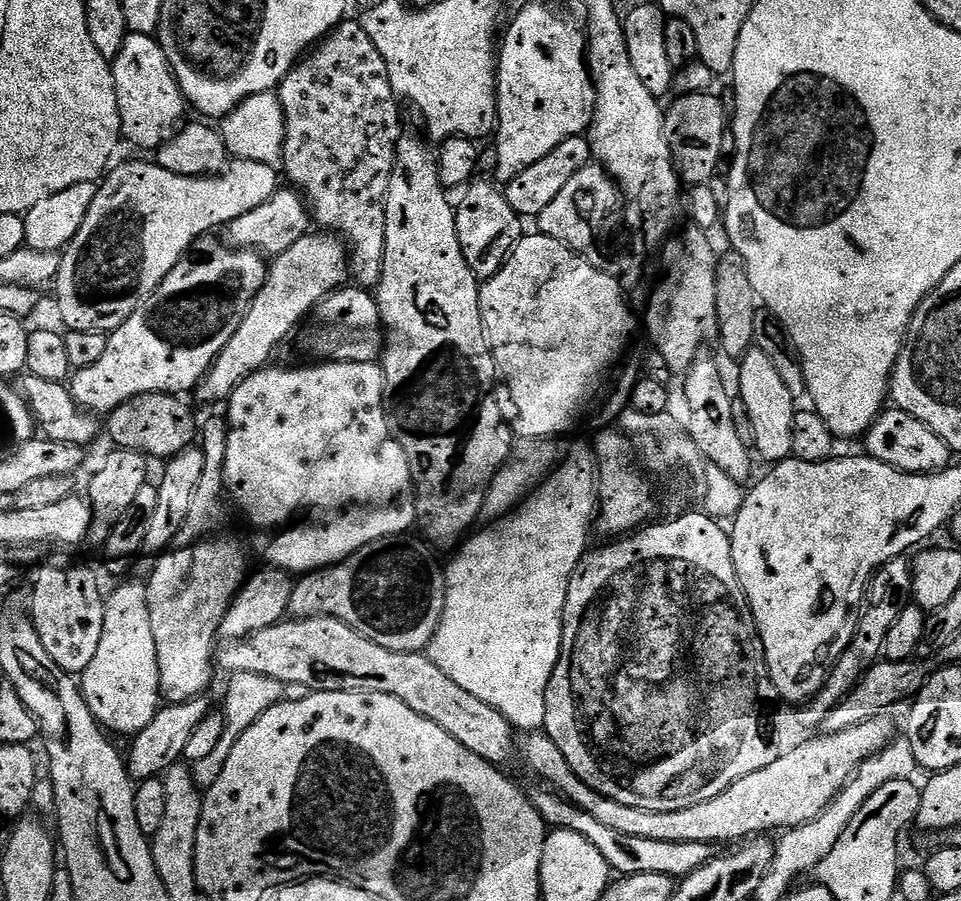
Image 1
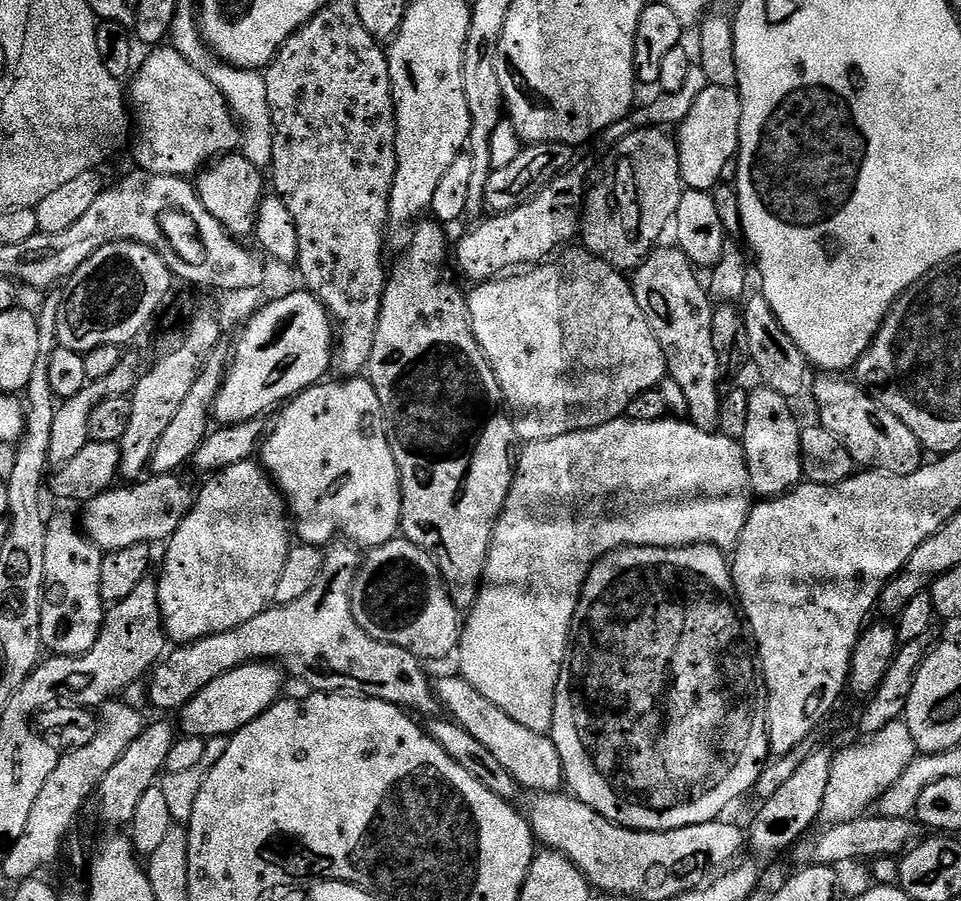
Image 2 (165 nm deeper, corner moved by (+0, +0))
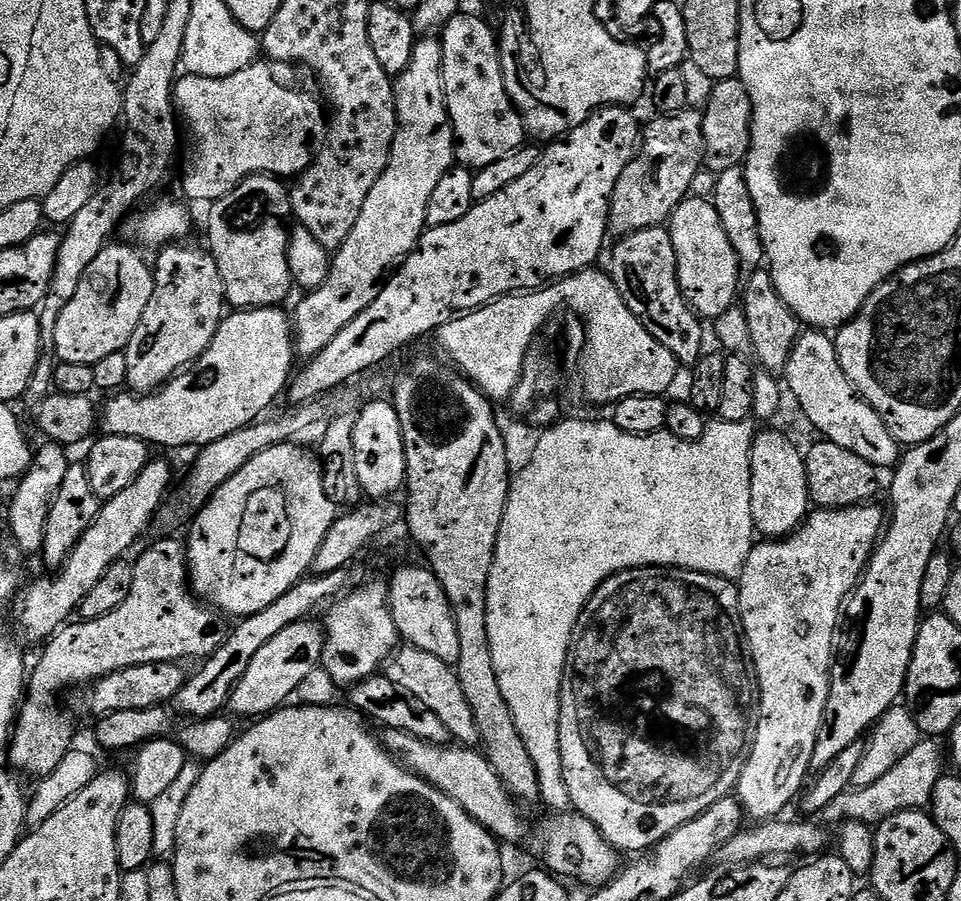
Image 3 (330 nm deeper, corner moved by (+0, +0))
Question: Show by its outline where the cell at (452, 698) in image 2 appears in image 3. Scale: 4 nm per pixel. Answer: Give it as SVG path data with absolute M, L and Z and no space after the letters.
M400 646L388 657L388 663L384 665L382 672L390 678L390 682L410 690L414 698L418 698L427 708L434 710L434 714L438 714L438 718L446 722L446 728L450 730L453 741L464 746L472 746L479 741L480 732L474 722L474 710L470 710L470 702L466 702L466 693L462 690L462 682L458 682L453 665L442 662L442 658L421 648Z

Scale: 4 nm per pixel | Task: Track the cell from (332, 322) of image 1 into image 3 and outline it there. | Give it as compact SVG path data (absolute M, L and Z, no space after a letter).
M283 307L275 308L250 308L247 310L236 310L231 314L225 315L220 322L220 329L214 334L214 338L210 342L210 346L204 353L196 359L195 364L191 365L187 370L175 375L163 388L157 388L151 394L127 394L128 396L120 396L124 394L116 394L111 397L112 400L108 405L102 408L102 428L107 435L110 436L129 436L130 438L138 438L143 440L149 446L157 444L160 448L184 448L187 444L196 444L195 446L203 446L210 442L218 442L218 438L226 438L226 434L234 434L234 430L242 430L248 424L255 424L257 420L265 415L264 412L276 399L285 395L286 389L294 375L294 367L292 368L292 359L297 359L298 353L294 347L294 329L289 313L284 313Z

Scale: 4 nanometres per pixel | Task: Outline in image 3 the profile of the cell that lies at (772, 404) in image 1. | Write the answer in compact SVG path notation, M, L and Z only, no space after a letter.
M757 431L752 444L752 477L750 478L750 510L756 524L756 532L764 538L783 538L796 531L810 515L808 479L804 465L805 453L796 449L796 444L784 432Z

